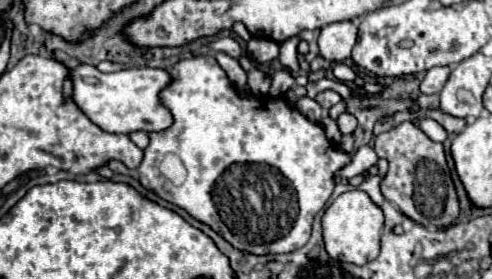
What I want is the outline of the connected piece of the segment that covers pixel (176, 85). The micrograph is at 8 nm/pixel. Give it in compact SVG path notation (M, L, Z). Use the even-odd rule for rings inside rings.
M210 55L178 61L170 69L170 83L158 93L158 97L160 103L172 113L172 125L164 131L152 131L148 135L150 143L144 149L144 161L134 171L118 161L108 161L106 165L116 173L140 177L144 187L156 191L162 199L180 205L194 219L210 225L218 235L222 235L240 251L266 255L300 249L310 239L314 215L326 205L334 191L332 177L336 169L342 169L350 163L350 153L336 149L334 143L326 137L324 127L306 119L296 109L296 105L284 97L252 95L234 89L224 69ZM166 155L180 157L182 165L186 167L186 179L182 185L174 185L160 173L158 165Z

